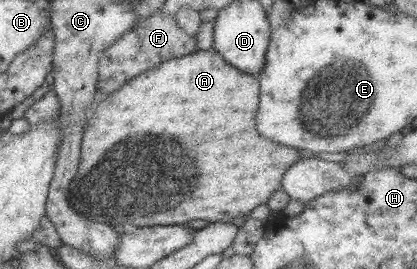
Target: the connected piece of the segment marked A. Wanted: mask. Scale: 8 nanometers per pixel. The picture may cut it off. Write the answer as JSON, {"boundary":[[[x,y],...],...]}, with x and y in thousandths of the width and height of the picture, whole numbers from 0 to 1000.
{"boundary":[[[511,178],[492,190],[472,186],[427,216],[405,216],[329,275],[321,290],[312,290],[312,301],[297,309],[283,338],[266,346],[261,364],[245,368],[237,390],[228,398],[223,428],[209,446],[194,513],[192,610],[185,617],[185,647],[170,673],[161,721],[170,762],[182,777],[182,788],[206,799],[213,818],[233,829],[261,822],[273,840],[295,833],[307,848],[427,836],[456,818],[552,829],[556,810],[592,807],[604,773],[638,755],[647,721],[674,699],[674,654],[700,610],[722,591],[715,554],[667,543],[667,535],[628,513],[614,491],[609,431],[614,431],[614,401],[619,401],[619,335],[624,327],[619,327],[619,286],[614,279],[564,257],[561,245],[528,212]]]}

